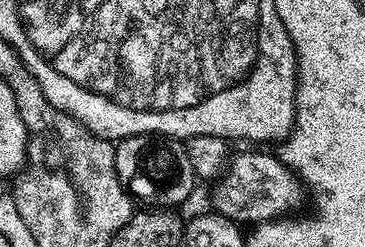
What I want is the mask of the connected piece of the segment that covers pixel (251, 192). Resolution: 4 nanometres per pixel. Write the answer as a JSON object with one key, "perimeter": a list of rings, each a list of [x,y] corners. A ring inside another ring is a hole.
{"perimeter":[[[238,153],[235,157],[233,154],[214,187],[213,212],[250,227],[289,214],[293,210],[290,208],[298,201],[298,189],[300,190],[297,178],[290,168],[270,153]]]}

